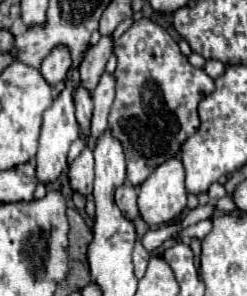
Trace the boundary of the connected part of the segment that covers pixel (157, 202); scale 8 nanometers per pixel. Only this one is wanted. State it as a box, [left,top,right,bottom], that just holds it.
[140,157,186,225]

